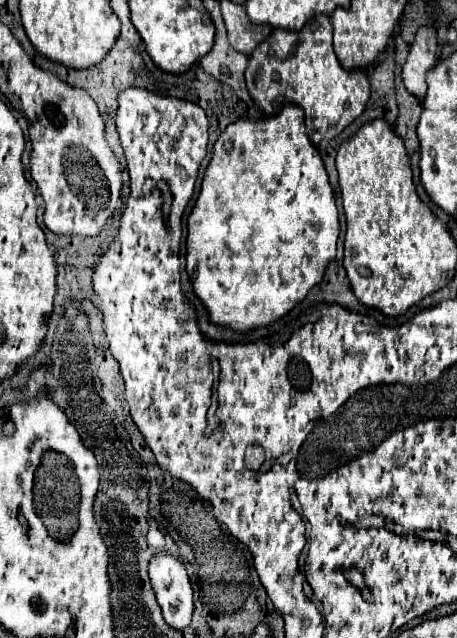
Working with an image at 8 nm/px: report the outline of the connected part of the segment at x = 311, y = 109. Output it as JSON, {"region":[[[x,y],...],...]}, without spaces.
{"region":[[[314,16],[300,32],[274,30],[266,42],[250,54],[246,84],[252,100],[268,114],[278,114],[282,104],[296,102],[306,112],[306,132],[314,144],[332,140],[352,124],[366,108],[370,84],[364,70],[346,70],[332,46],[330,16]]]}

